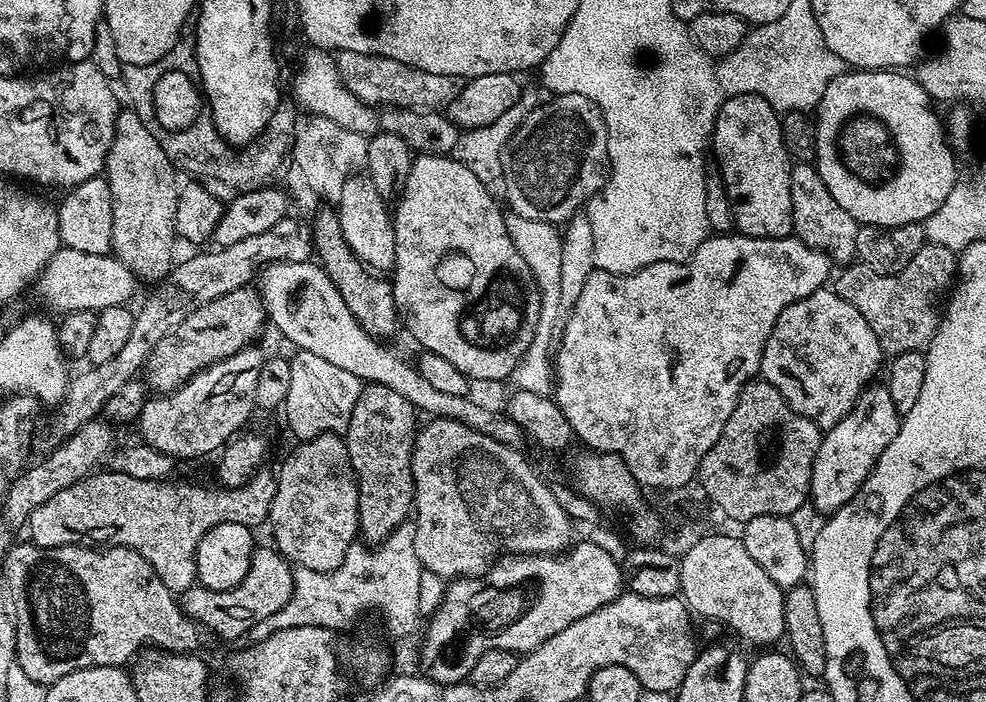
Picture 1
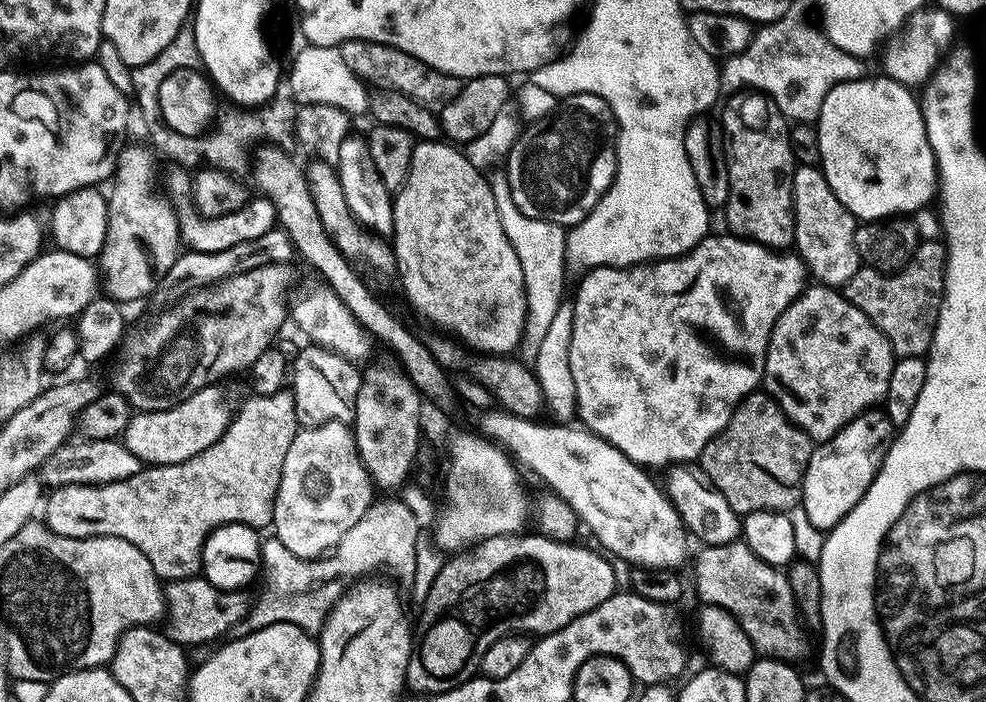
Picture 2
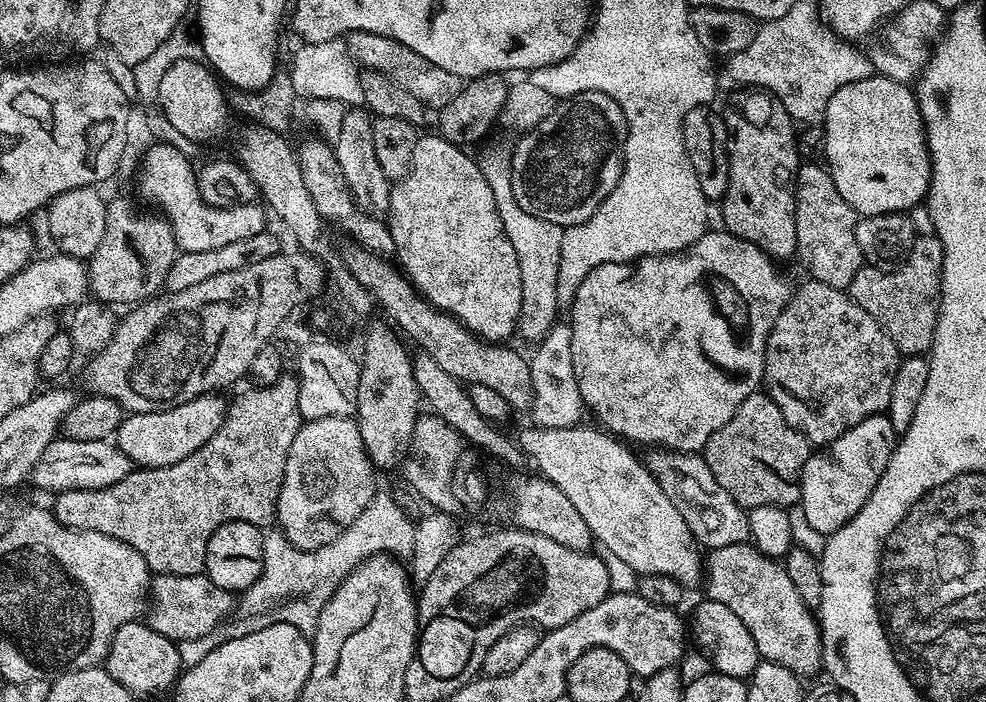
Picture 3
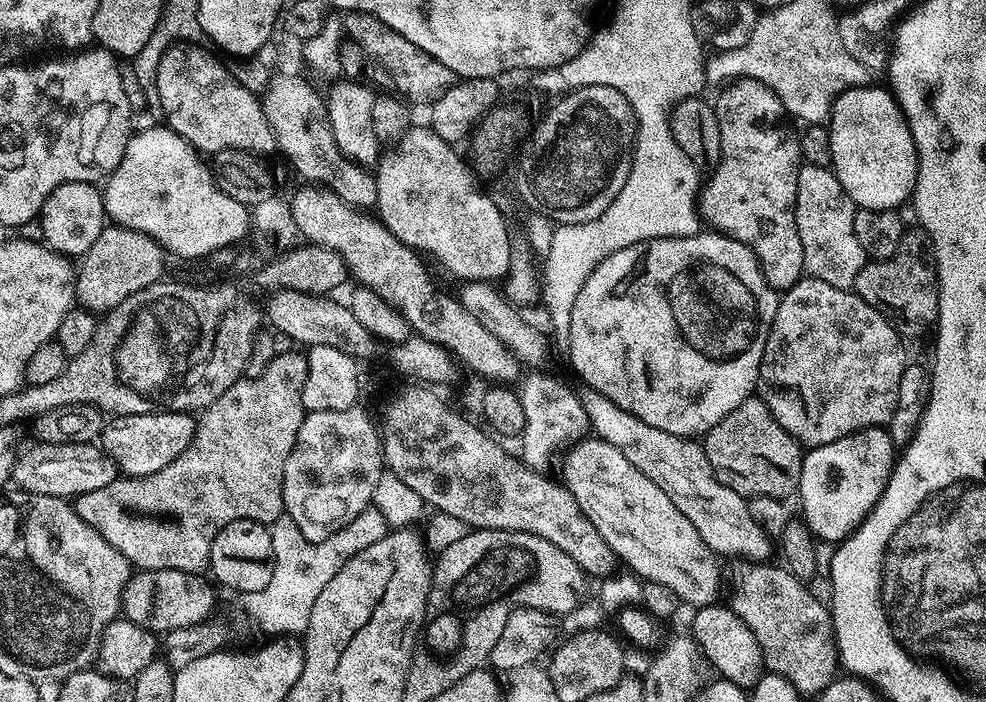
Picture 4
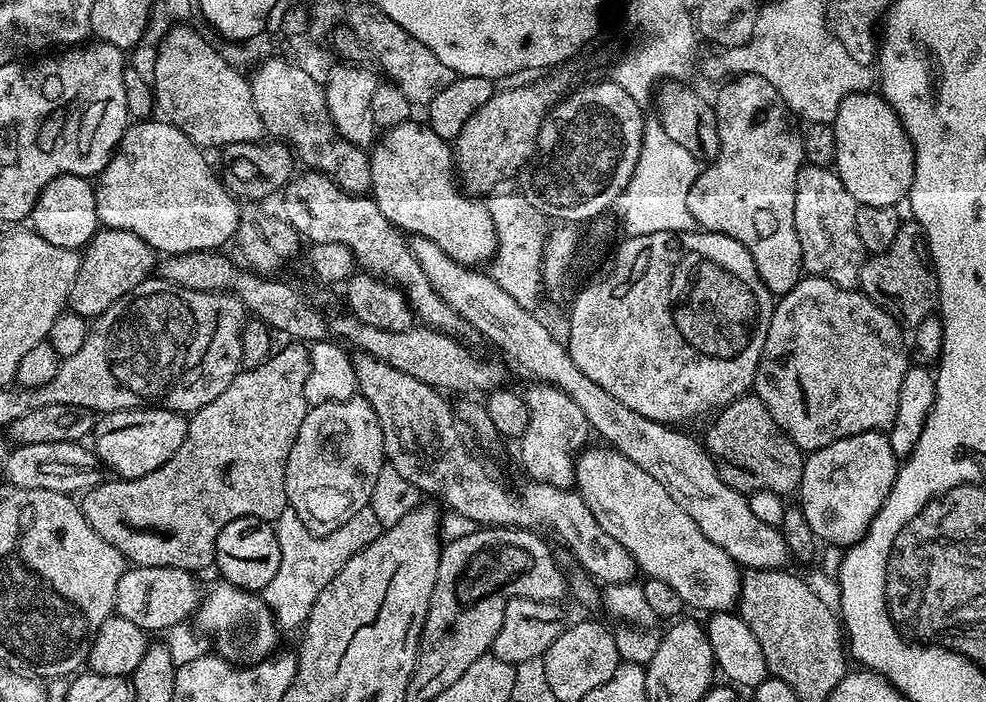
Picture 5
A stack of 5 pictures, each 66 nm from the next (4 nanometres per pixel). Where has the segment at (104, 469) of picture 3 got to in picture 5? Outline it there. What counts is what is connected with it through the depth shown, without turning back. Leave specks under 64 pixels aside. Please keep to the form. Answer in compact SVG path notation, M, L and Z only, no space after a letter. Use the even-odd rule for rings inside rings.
M60 441L13 447L8 457L2 461L3 479L15 488L83 494L102 480L100 460L91 447L83 448L84 446L80 442Z

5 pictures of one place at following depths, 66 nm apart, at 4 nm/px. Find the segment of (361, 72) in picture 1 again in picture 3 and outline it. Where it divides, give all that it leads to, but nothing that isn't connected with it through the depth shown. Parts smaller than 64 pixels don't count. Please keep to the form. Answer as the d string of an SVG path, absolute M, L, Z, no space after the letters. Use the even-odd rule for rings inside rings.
M350 32L343 37L343 41L351 61L361 69L398 82L398 86L402 86L402 90L410 90L410 94L414 94L414 98L418 98L418 102L422 102L425 109L445 108L447 104L454 102L454 98L458 98L458 94L462 94L466 83L465 77L450 74L450 70L442 70L442 66L434 66L434 62L426 62L422 54L414 54L410 46L402 46L402 42L394 38L369 32Z

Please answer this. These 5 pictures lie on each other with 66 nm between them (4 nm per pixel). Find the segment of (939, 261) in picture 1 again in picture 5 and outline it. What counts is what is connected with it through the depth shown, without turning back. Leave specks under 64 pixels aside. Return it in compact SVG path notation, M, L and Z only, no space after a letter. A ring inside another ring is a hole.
M915 222L901 223L894 242L884 252L869 255L860 271L859 291L869 296L901 325L915 326L937 311L940 284L930 263L922 229Z

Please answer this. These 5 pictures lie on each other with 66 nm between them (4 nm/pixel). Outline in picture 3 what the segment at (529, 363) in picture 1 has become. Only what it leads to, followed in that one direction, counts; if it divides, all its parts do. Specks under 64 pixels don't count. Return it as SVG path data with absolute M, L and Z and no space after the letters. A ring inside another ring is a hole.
M492 146L476 158L482 176L490 185L494 196L495 209L498 210L499 221L503 230L514 247L518 256L519 273L522 275L523 302L520 307L521 317L517 321L519 335L536 344L545 336L557 321L556 312L560 310L557 302L558 266L561 260L561 242L564 237L560 224L546 222L545 219L535 218L518 206L514 197L512 180L512 151L509 147Z

